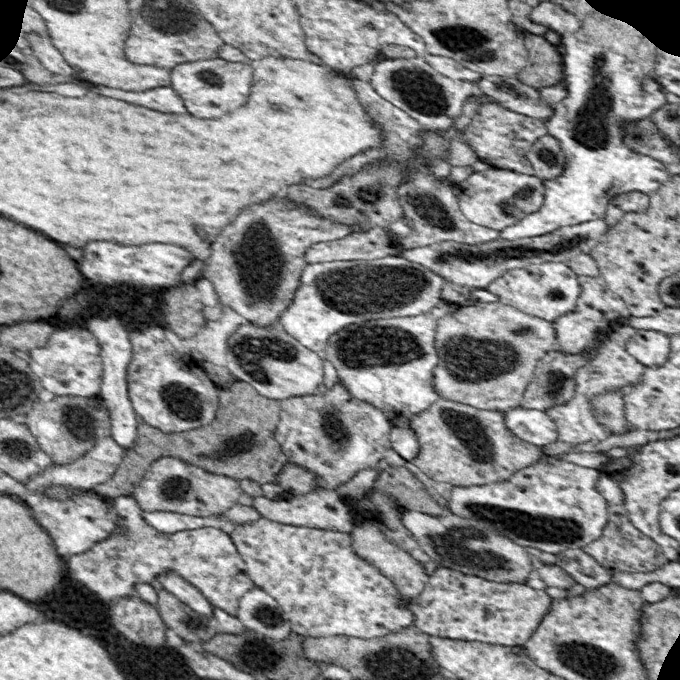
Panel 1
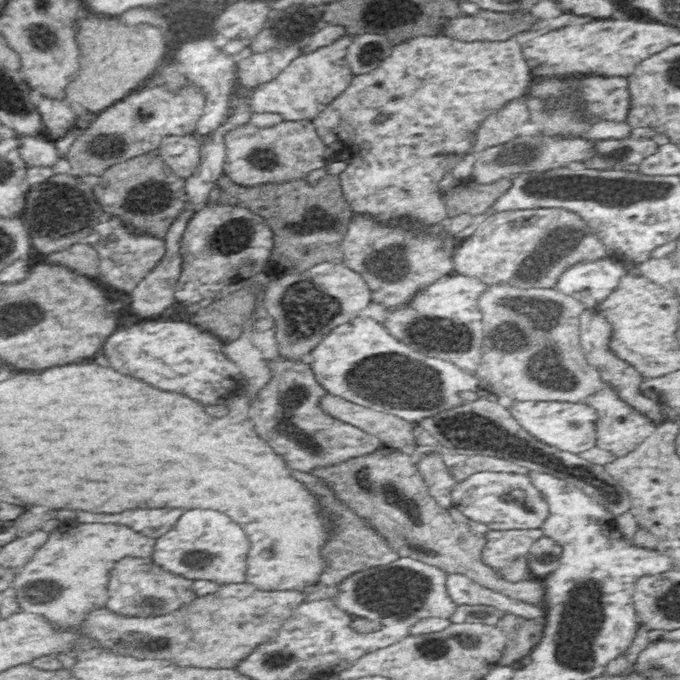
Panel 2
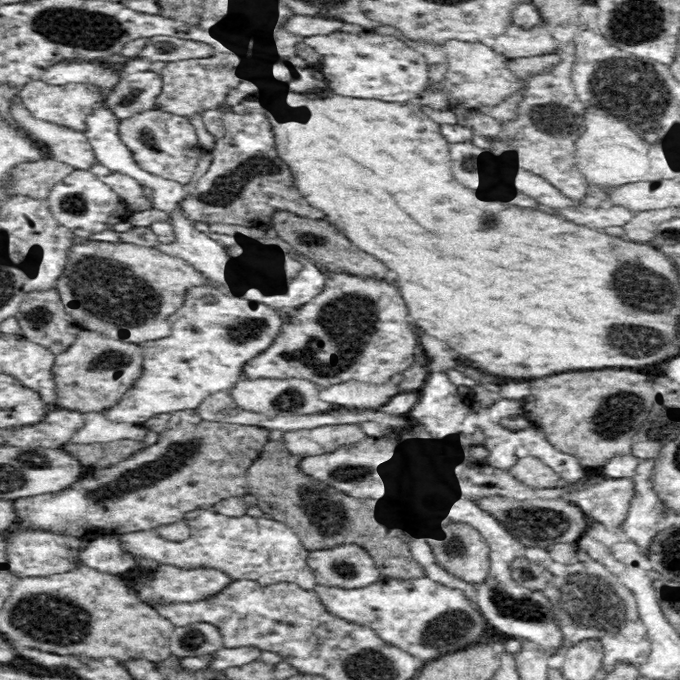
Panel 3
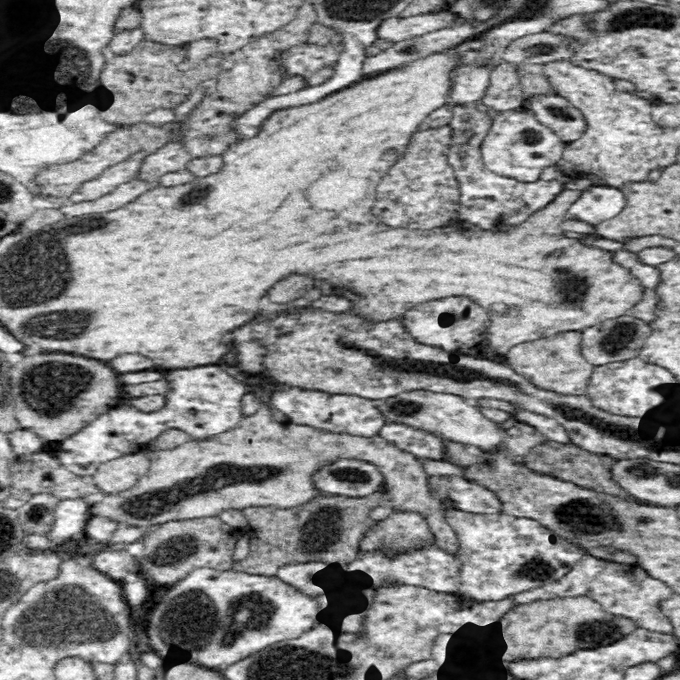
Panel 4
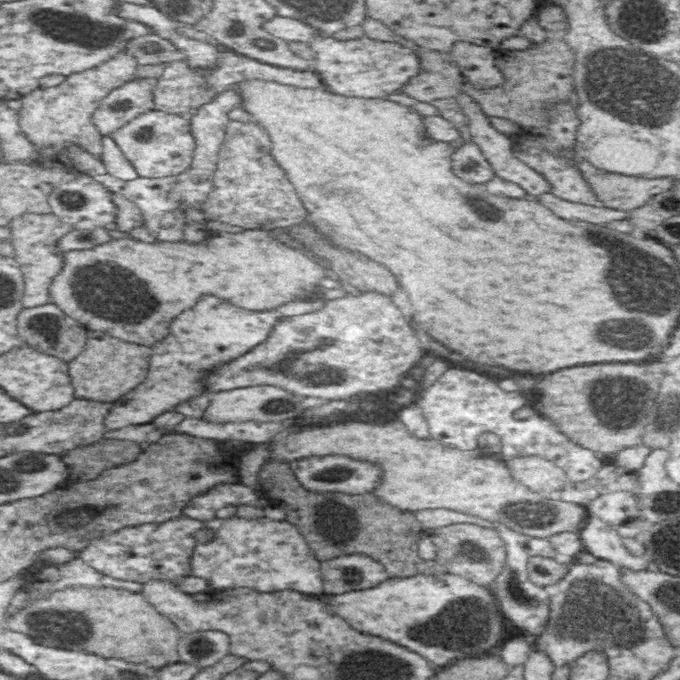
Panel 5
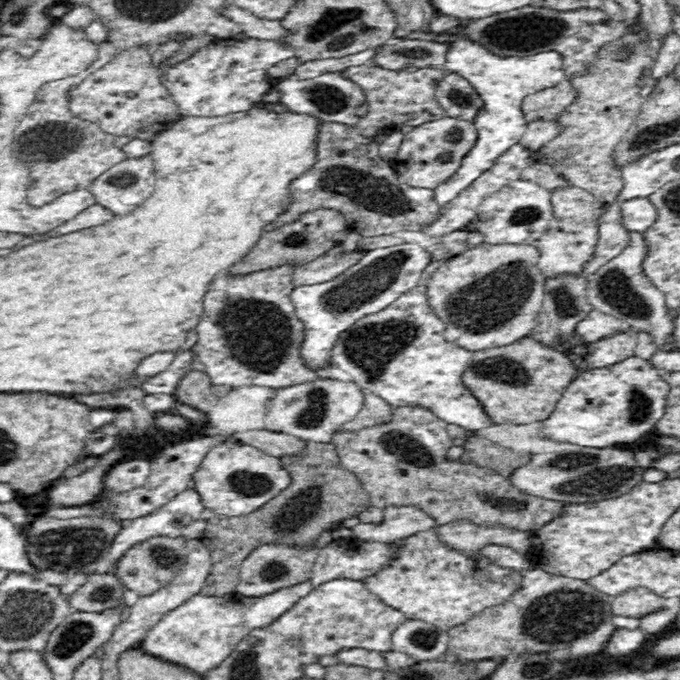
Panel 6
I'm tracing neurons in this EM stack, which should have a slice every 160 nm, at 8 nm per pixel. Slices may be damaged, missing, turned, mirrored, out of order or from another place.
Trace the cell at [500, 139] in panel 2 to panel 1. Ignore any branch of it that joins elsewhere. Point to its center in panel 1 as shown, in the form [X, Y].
[410, 575]

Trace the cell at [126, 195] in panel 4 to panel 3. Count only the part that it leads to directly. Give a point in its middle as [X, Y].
[596, 219]

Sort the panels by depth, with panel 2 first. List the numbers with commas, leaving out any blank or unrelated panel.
2, 1, 6, 3, 5, 4

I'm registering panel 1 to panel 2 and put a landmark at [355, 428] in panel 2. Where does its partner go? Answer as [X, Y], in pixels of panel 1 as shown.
[333, 236]

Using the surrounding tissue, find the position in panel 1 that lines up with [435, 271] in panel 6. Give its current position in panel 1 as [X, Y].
[449, 304]

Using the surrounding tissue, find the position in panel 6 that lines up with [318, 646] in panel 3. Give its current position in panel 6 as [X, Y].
[300, 657]

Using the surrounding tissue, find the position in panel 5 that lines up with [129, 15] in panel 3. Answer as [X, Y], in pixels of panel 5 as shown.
[130, 18]

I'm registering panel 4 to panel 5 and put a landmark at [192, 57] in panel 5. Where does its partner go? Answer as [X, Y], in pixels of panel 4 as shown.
[479, 58]

